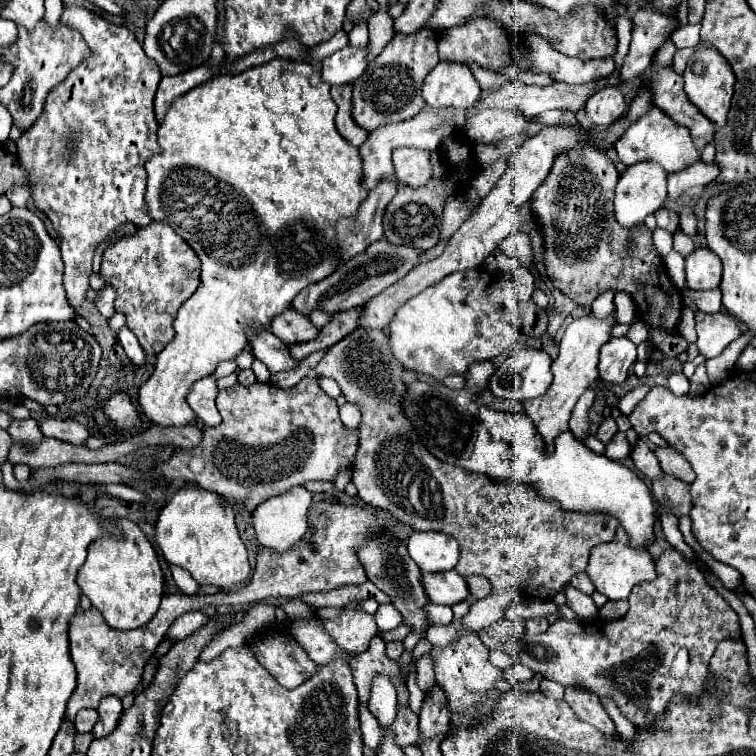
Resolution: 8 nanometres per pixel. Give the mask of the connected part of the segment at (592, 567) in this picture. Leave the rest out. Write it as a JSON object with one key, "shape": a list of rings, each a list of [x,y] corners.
{"shape":[[[616,530],[616,536],[612,542],[606,544],[598,544],[592,548],[590,552],[590,560],[588,560],[588,568],[586,574],[590,576],[592,584],[596,586],[596,590],[604,596],[608,596],[610,600],[628,600],[630,590],[644,582],[644,580],[654,580],[656,578],[656,564],[652,560],[652,556],[648,552],[636,552],[630,550],[628,546],[628,538],[624,530]]]}

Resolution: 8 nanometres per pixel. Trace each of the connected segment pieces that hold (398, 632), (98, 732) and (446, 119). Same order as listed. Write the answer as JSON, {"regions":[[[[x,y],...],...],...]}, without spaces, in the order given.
{"regions":[[[[402,624],[402,626],[398,626],[396,630],[392,630],[392,632],[380,632],[380,636],[384,638],[384,640],[404,640],[406,636],[410,634],[410,626],[408,624]]],[[[104,696],[98,706],[98,714],[100,714],[100,718],[92,730],[94,738],[102,738],[116,728],[118,718],[122,714],[122,702],[116,696]]],[[[424,106],[422,112],[414,118],[410,118],[410,120],[404,120],[404,122],[398,122],[398,124],[386,124],[386,126],[380,126],[374,132],[370,132],[368,140],[360,146],[362,186],[366,188],[366,192],[376,188],[378,182],[382,182],[384,178],[390,178],[390,170],[392,170],[390,154],[392,154],[394,148],[408,146],[408,144],[420,144],[420,150],[434,152],[434,150],[438,150],[438,142],[446,134],[450,134],[454,128],[460,128],[466,118],[470,118],[470,114],[458,114],[456,110],[434,110],[434,108]]]]}

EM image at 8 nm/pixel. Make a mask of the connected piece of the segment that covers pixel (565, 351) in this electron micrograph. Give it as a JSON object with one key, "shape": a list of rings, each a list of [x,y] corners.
{"shape":[[[616,310],[604,318],[598,318],[596,314],[588,314],[584,318],[572,320],[560,340],[560,352],[556,360],[552,362],[554,382],[550,390],[544,396],[524,402],[526,414],[532,418],[534,426],[540,424],[540,428],[536,430],[540,430],[542,438],[546,440],[546,446],[552,446],[554,436],[558,436],[562,430],[568,430],[568,420],[572,416],[574,404],[584,394],[584,390],[598,380],[598,358],[600,358],[598,354],[600,354],[600,348],[612,338],[610,332],[614,326],[618,326]]]}

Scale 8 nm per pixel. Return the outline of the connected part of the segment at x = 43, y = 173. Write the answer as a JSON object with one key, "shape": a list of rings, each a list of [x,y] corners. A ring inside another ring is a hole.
{"shape":[[[64,6],[60,20],[82,32],[82,38],[90,46],[92,56],[76,66],[66,76],[66,80],[48,94],[42,116],[30,126],[30,130],[22,134],[22,138],[16,142],[16,148],[20,162],[34,182],[34,204],[50,218],[60,238],[62,260],[66,264],[64,288],[68,300],[72,306],[80,308],[90,290],[92,256],[96,252],[96,246],[106,240],[122,222],[134,222],[136,226],[146,226],[150,222],[148,214],[144,212],[144,162],[158,152],[158,120],[154,114],[154,94],[158,90],[162,74],[158,70],[158,64],[146,58],[146,52],[136,34],[126,26],[108,22],[80,6]]]}

